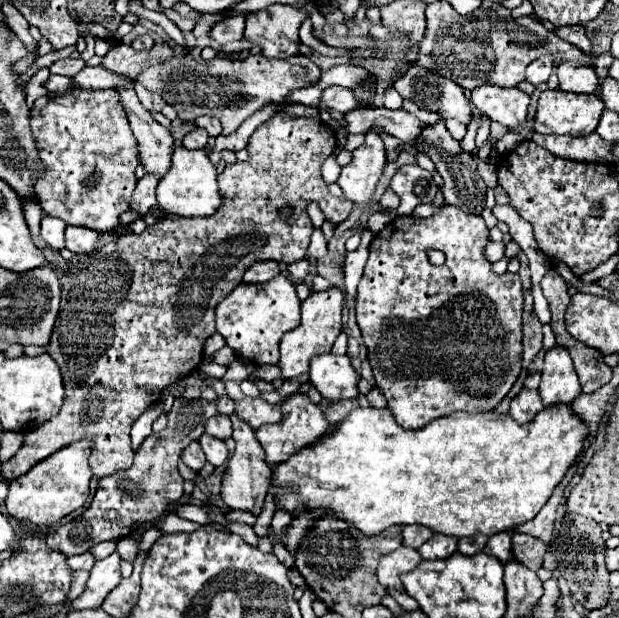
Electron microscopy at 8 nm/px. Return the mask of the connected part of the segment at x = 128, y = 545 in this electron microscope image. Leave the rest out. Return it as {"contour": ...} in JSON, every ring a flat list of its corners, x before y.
{"contour":[[129,535,125,539,119,539,115,551,121,555,121,559,135,561,135,557,137,557,137,539,135,539,135,535]]}

